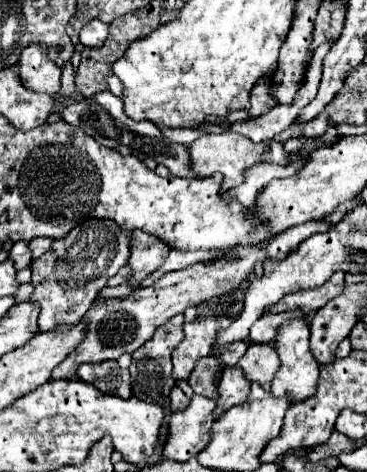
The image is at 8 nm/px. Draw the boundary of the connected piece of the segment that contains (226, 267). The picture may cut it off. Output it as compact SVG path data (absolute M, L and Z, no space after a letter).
M311 220L307 224L299 224L295 228L289 228L277 236L271 236L267 240L267 246L261 244L247 244L235 248L237 258L233 262L215 262L215 264L193 264L177 272L165 274L161 280L157 280L149 288L137 288L129 296L121 298L97 298L85 318L89 320L89 330L85 340L53 370L51 380L71 380L77 374L77 368L83 362L97 364L103 360L117 360L121 354L133 354L139 346L143 346L155 330L165 324L175 314L181 314L185 308L195 306L203 300L209 300L213 296L221 296L229 290L235 290L241 286L247 276L253 272L257 262L265 260L283 260L293 248L297 248L303 240L317 232L325 232L331 224L329 222L317 222Z

